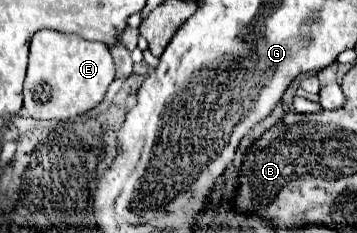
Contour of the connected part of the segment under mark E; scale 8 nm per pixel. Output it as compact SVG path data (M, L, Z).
M39 30L31 38L29 68L23 88L23 110L35 120L67 120L93 110L113 82L115 66L103 42L89 42L75 34Z

